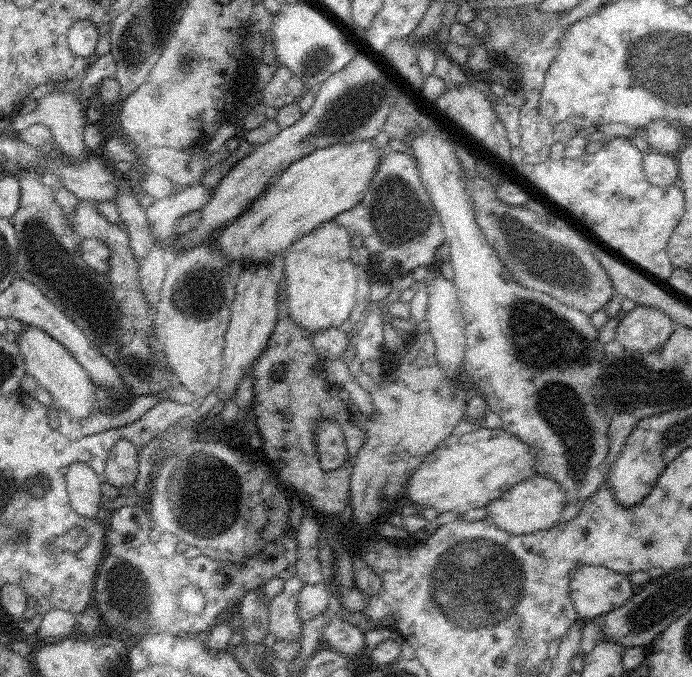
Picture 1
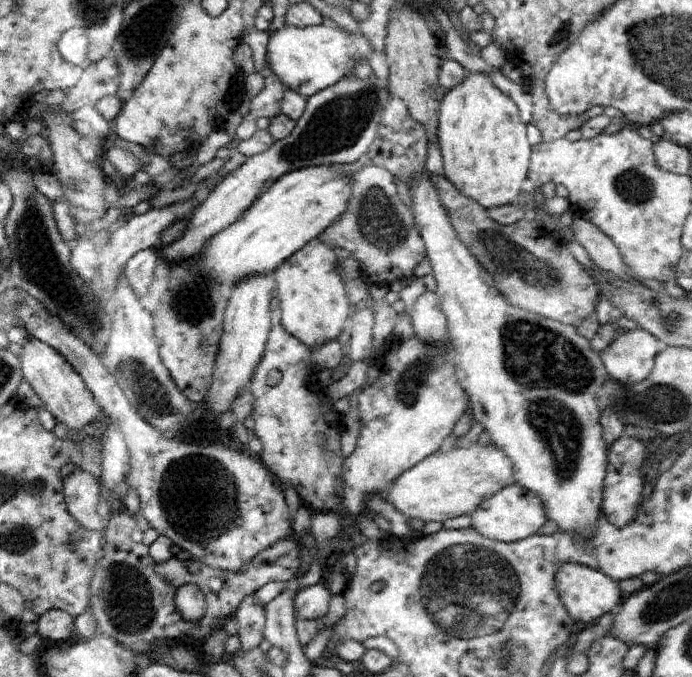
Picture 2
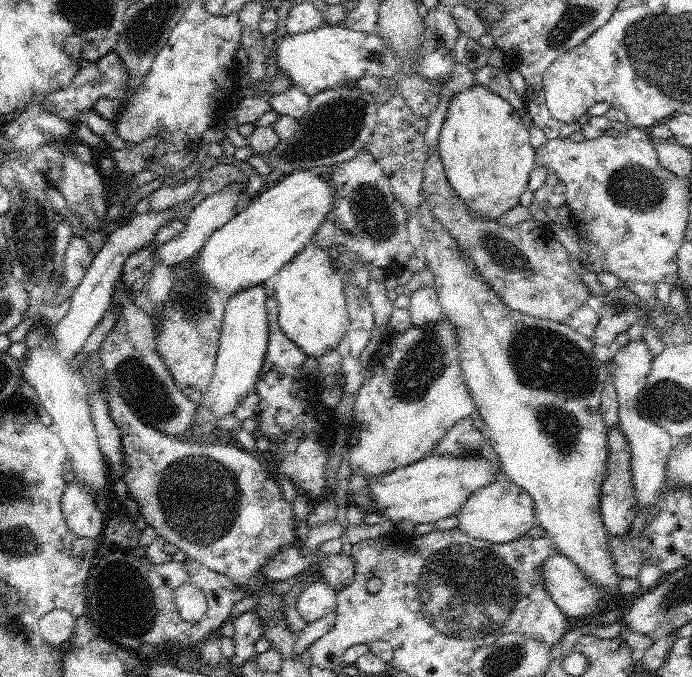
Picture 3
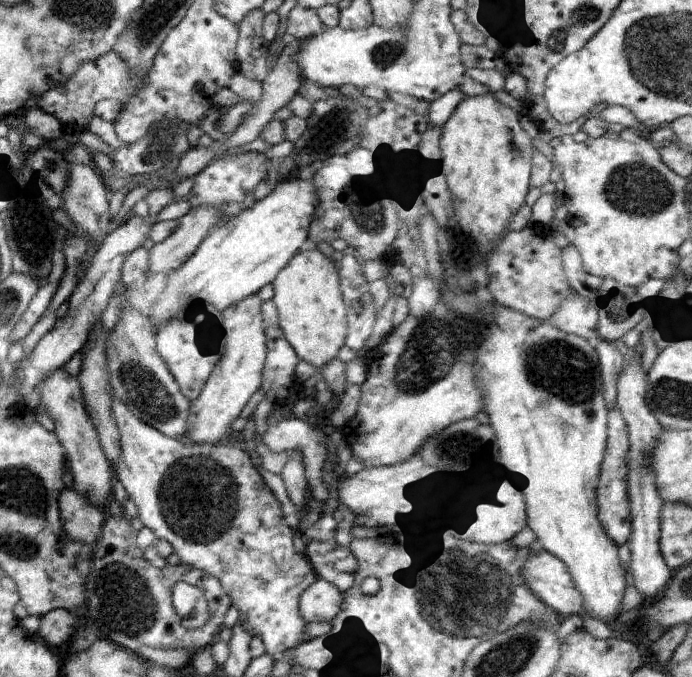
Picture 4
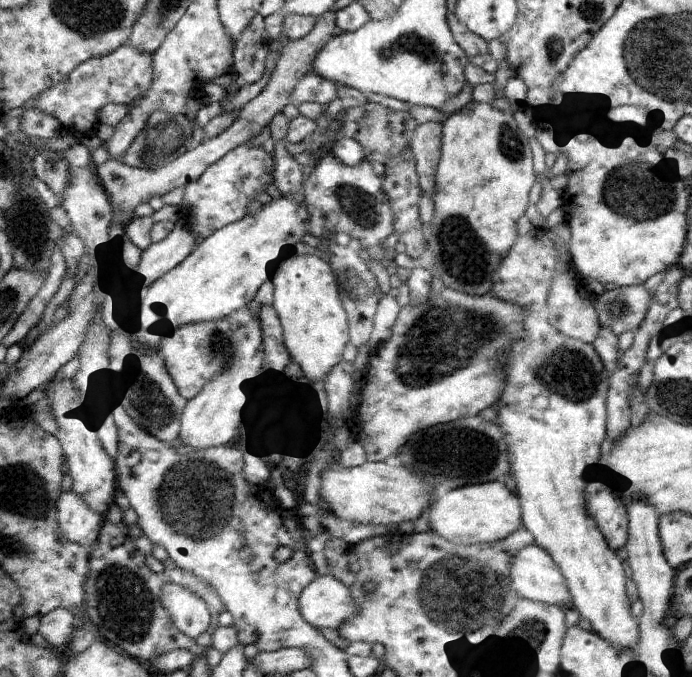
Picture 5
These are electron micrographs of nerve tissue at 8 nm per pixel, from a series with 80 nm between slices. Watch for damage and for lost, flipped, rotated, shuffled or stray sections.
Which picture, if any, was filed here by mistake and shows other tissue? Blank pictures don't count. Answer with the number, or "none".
none

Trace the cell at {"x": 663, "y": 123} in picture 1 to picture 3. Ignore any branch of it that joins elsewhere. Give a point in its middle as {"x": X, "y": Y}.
{"x": 687, "y": 131}

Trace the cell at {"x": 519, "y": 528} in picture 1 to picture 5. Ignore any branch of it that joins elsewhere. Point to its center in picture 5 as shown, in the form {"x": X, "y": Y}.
{"x": 481, "y": 514}

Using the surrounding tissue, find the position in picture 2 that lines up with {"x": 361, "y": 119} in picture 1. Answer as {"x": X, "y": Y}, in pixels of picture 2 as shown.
{"x": 349, "y": 135}

